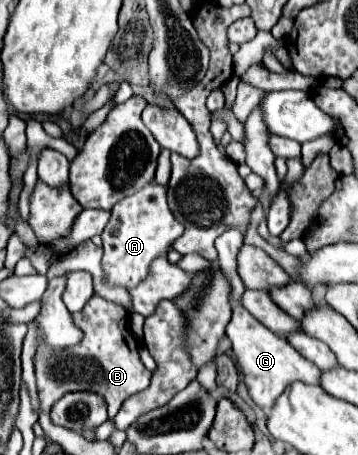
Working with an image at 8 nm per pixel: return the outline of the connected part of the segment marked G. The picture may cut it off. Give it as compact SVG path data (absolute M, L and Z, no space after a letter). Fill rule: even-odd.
M233 295L229 301L233 303L233 319L227 325L227 337L231 339L231 349L235 353L237 365L241 367L241 371L245 375L245 383L249 387L249 395L263 411L271 411L271 407L275 405L277 397L293 381L319 385L321 371L317 371L317 367L313 363L309 363L303 355L299 355L289 345L287 339L281 339L279 335L271 333L265 325L257 323L257 319L253 319L249 315L249 311L245 311L245 307L241 307L241 299L239 297Z

